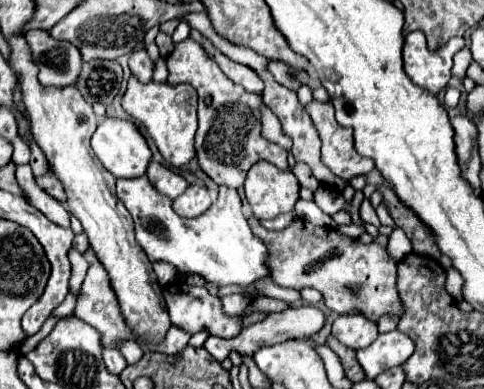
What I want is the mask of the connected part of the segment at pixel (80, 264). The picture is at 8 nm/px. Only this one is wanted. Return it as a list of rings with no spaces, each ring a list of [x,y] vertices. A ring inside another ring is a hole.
[[[71,248],[69,250],[69,262],[71,262],[71,292],[73,294],[77,294],[79,292],[79,288],[81,288],[81,282],[83,282],[83,278],[85,278],[85,274],[87,274],[87,268],[89,268],[89,262],[85,260],[85,256],[81,254],[81,252],[77,252],[75,248]]]

